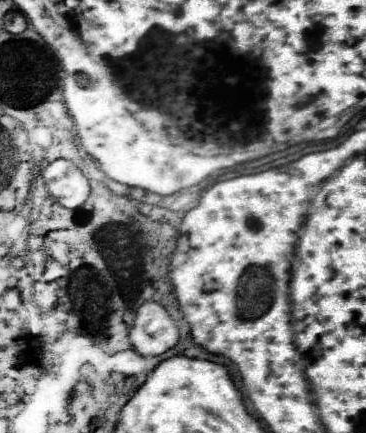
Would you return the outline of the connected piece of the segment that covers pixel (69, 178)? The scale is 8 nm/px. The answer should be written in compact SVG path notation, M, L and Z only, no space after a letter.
M55 159L43 173L51 197L55 197L63 207L75 209L83 205L89 197L89 181L81 169L67 161Z

